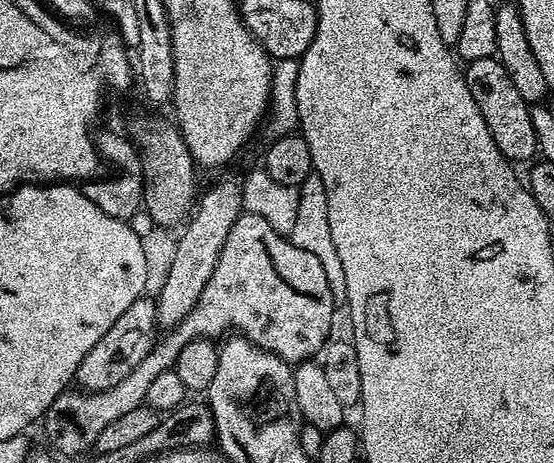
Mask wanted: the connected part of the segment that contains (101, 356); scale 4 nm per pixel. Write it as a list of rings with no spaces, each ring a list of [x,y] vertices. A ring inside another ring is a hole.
[[[148,296],[134,300],[134,304],[130,304],[130,308],[126,308],[126,312],[118,316],[118,320],[114,320],[110,332],[106,332],[106,336],[102,336],[102,340],[98,340],[98,344],[94,344],[94,348],[84,354],[74,379],[75,385],[85,392],[91,392],[105,390],[118,384],[118,380],[126,380],[126,376],[130,376],[130,372],[134,372],[134,368],[138,368],[138,364],[146,360],[148,353],[156,345],[156,330],[158,331],[158,323],[155,301],[151,297],[148,299]]]

